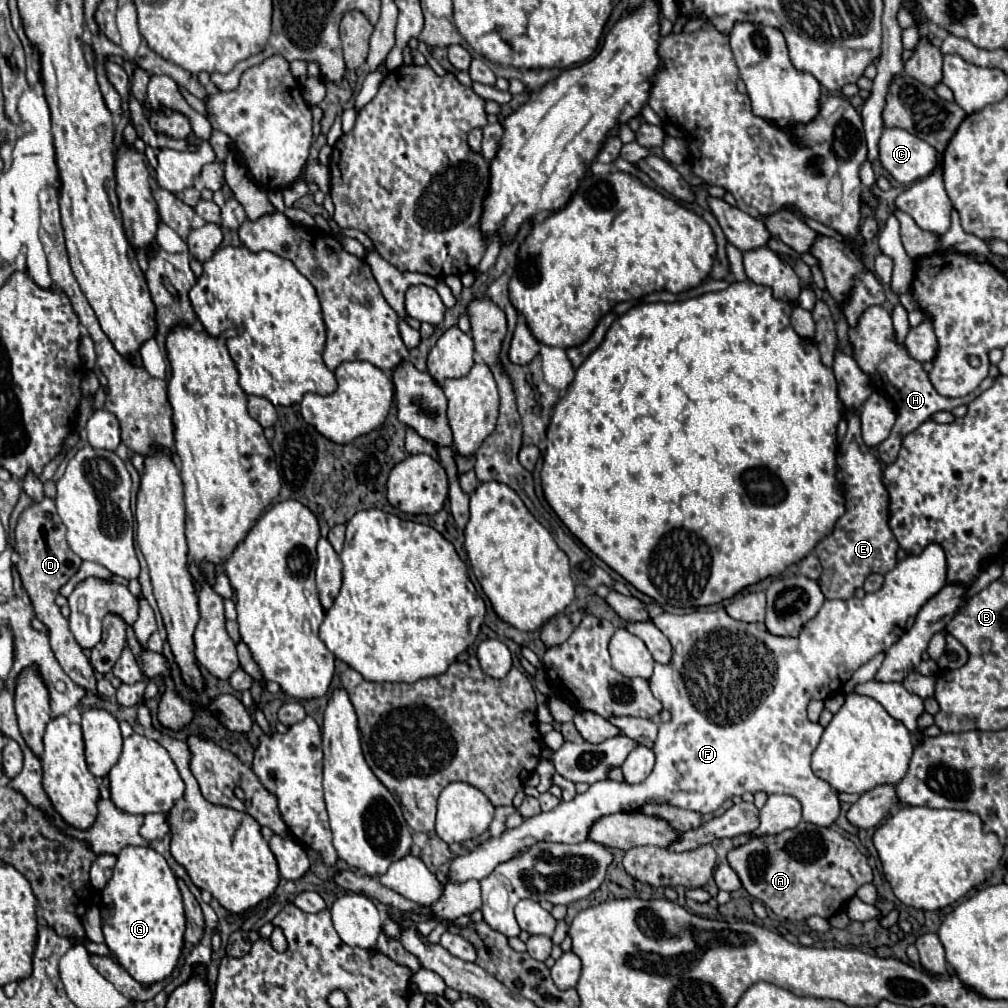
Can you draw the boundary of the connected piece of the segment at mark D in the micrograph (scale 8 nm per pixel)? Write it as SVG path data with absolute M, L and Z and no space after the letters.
M43 498L39 504L31 504L17 522L15 528L15 550L19 554L19 562L17 562L17 572L21 574L23 580L23 588L27 590L35 616L47 626L49 632L49 640L51 640L51 648L55 652L57 662L61 664L61 668L67 672L67 676L81 686L83 690L99 696L101 700L107 700L103 694L99 694L95 690L97 680L95 680L95 670L89 662L89 658L85 656L83 648L77 644L77 640L73 638L71 630L69 630L69 622L67 618L63 618L61 610L55 604L55 596L59 594L59 588L79 570L81 566L81 558L67 546L67 538L65 538L65 526L55 510L55 502L49 498Z

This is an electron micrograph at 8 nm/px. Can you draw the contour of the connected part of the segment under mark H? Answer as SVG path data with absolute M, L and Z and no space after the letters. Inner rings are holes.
M871 306L861 318L859 318L859 324L857 328L849 328L849 340L855 348L855 360L859 362L861 370L875 378L873 380L873 386L877 390L881 390L885 396L891 396L893 402L895 402L895 412L897 412L897 422L889 434L889 438L885 442L879 444L879 456L885 464L891 464L895 462L897 454L899 454L899 446L901 446L901 440L905 434L909 434L911 430L917 430L923 422L931 420L931 416L935 412L941 412L941 410L953 410L961 406L961 404L969 404L973 402L977 396L989 389L994 379L989 376L986 377L975 392L963 396L963 398L947 398L947 396L941 396L927 372L923 370L923 364L913 360L909 354L907 354L907 348L903 344L897 342L895 338L895 330L893 330L893 320L891 320L891 314L887 310L883 310L881 306ZM885 366L885 368L883 368ZM879 376L879 378L877 378Z

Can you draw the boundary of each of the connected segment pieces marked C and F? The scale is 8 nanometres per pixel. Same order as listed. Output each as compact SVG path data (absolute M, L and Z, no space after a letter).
M885 128L879 140L881 166L901 184L911 184L935 168L935 148L901 128Z
M933 542L933 544L925 546L921 554L915 554L915 556L911 554L911 556L907 556L905 560L901 560L893 570L887 572L885 582L883 582L883 588L877 590L877 592L873 592L873 594L865 594L863 600L859 600L859 598L849 598L849 600L827 600L827 602L823 604L823 608L819 610L819 614L817 614L813 620L809 620L809 622L805 624L805 628L801 630L801 636L797 636L797 638L773 636L773 634L769 634L769 632L765 630L765 626L761 626L761 624L737 622L737 620L729 618L727 612L725 612L723 608L713 610L713 612L695 610L695 612L691 612L691 614L681 616L681 632L679 632L679 628L677 628L677 634L675 634L675 616L673 616L673 614L661 614L661 616L653 618L653 624L669 638L669 642L671 642L671 646L673 646L673 662L667 664L667 666L655 664L655 672L653 672L653 676L651 676L651 680L649 680L649 686L651 686L653 696L663 704L663 708L671 712L671 720L659 725L655 746L653 746L653 752L655 752L655 758L657 758L657 760L655 760L655 768L653 768L653 772L647 776L647 780L641 782L641 784L625 784L625 782L613 782L613 780L595 782L593 786L589 786L589 790L587 790L585 794L579 794L575 800L571 800L571 802L559 802L559 806L555 806L553 810L541 812L541 814L537 814L537 816L533 816L533 818L523 820L523 824L521 824L519 828L505 830L501 838L489 838L487 842L483 842L481 846L477 846L473 852L469 852L469 854L465 854L465 856L457 856L457 858L451 862L451 872L449 872L449 878L447 878L447 880L451 880L451 882L465 882L465 880L469 880L469 878L481 880L481 878L485 878L487 874L491 874L493 868L495 868L499 862L511 860L513 856L525 852L531 844L541 842L541 840L547 840L547 842L567 842L567 844L583 842L583 840L587 838L587 832L589 832L591 824L593 824L595 820L599 820L601 816L615 814L615 812L629 812L629 808L639 808L639 806L643 806L643 804L647 804L647 802L671 804L671 806L679 806L679 808L687 808L687 810L695 810L695 812L715 812L715 810L717 810L727 798L731 798L733 794L739 794L739 796L741 796L741 794L745 794L745 792L753 792L753 794L755 794L755 792L763 790L763 792L767 792L767 794L789 794L789 796L795 796L795 798L801 802L801 806L803 806L803 820L805 820L805 822L815 824L815 826L825 826L825 828L831 826L831 824L837 820L841 808L839 808L839 798L837 798L835 790L833 790L827 782L819 780L819 778L813 774L813 770L811 770L811 754L815 752L815 746L819 744L819 738L821 738L821 734L823 734L823 728L821 728L821 724L815 724L815 722L811 722L811 720L807 718L807 704L809 704L809 700L813 700L813 698L825 700L825 698L827 698L829 694L833 694L837 688L841 690L843 684L851 678L851 674L853 674L859 666L867 664L877 652L887 652L887 650L901 638L901 634L905 632L905 622L907 622L907 618L909 618L909 616L915 616L915 614L919 612L919 608L921 608L931 596L935 596L935 594L945 586L945 582L947 582L947 556L945 556L945 552L943 552L943 546L937 544L937 542Z

